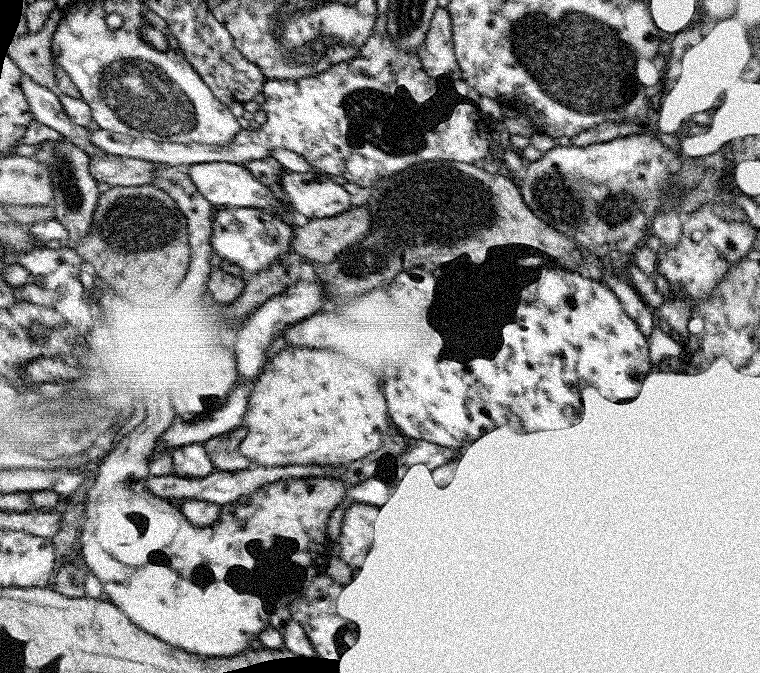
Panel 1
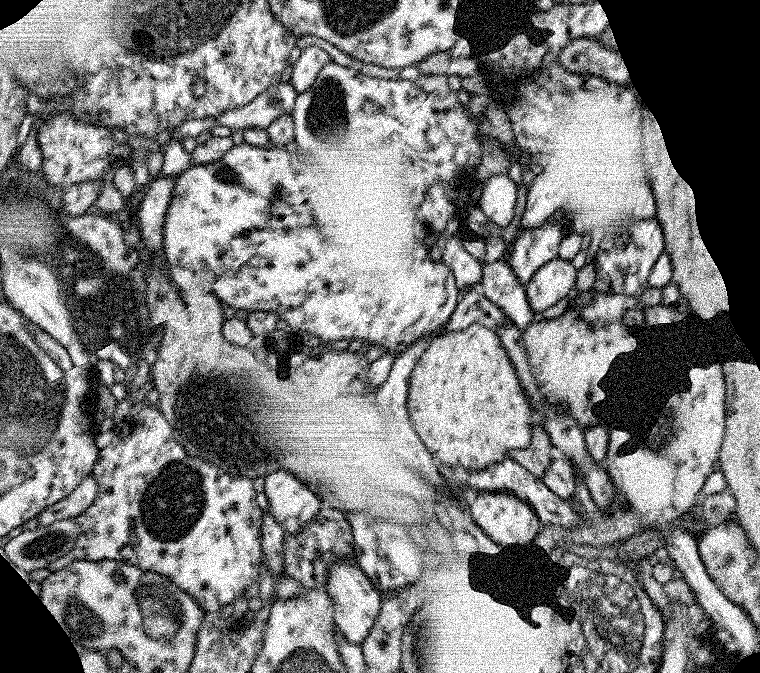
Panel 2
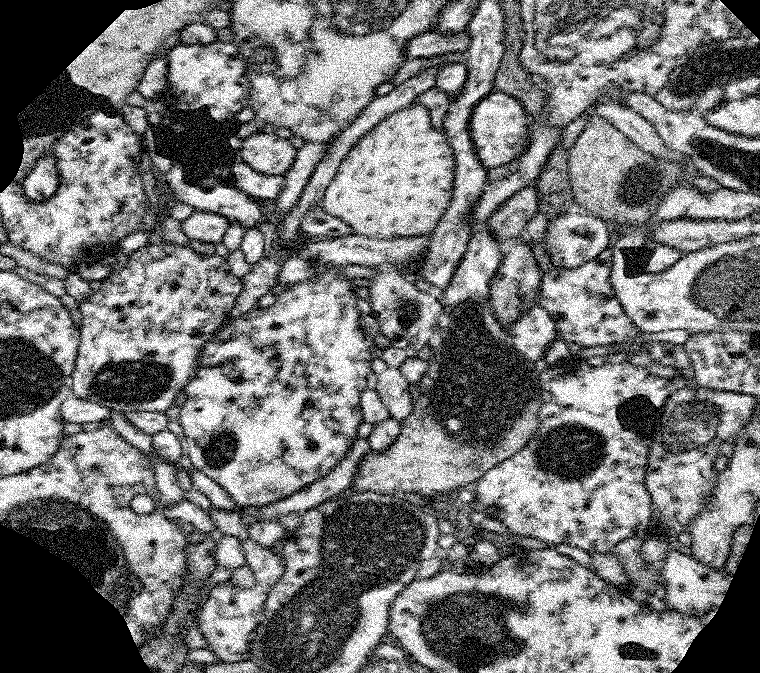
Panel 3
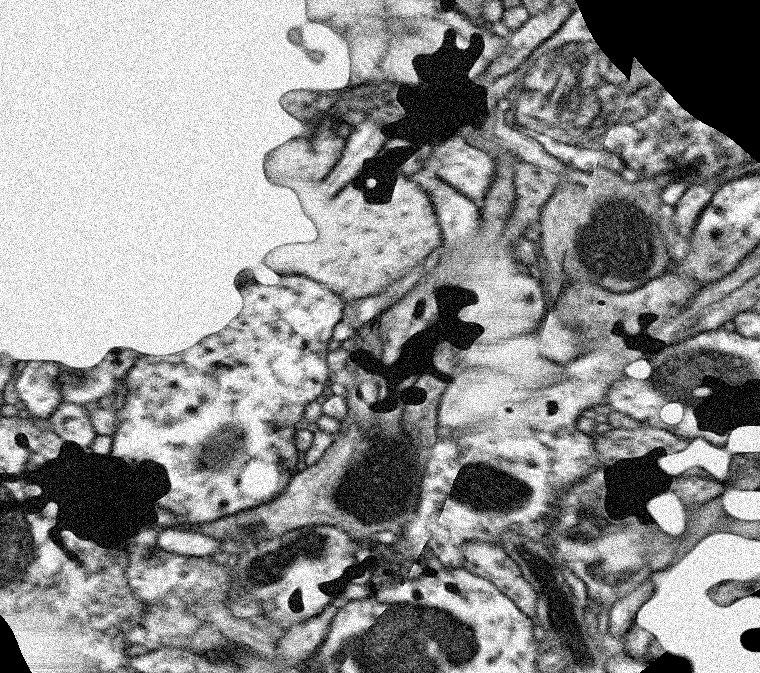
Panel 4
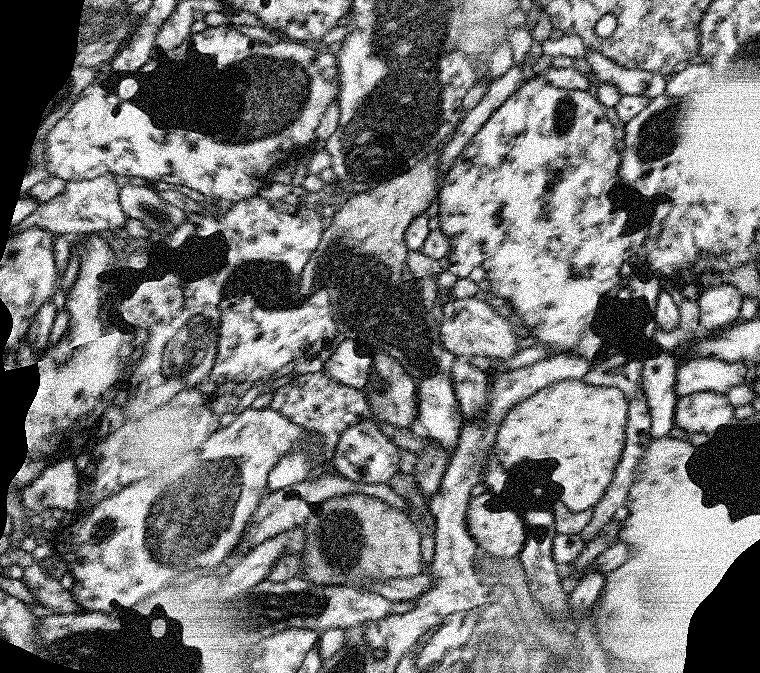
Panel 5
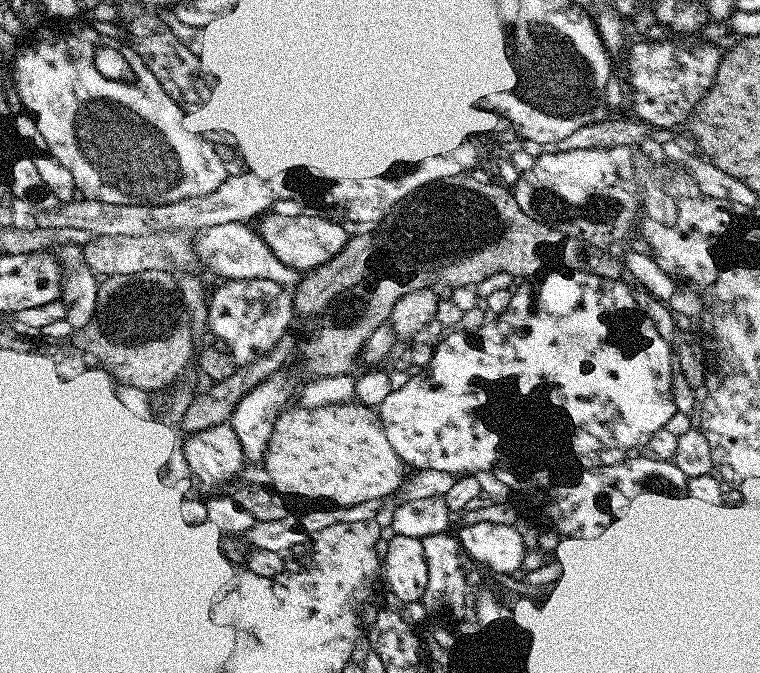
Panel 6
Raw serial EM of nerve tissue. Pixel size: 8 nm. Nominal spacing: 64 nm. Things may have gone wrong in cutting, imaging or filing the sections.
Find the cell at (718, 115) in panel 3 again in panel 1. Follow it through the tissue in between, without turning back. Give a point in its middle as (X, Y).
(19, 181)

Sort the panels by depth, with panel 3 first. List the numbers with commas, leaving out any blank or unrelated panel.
3, 5, 2, 1, 6, 4

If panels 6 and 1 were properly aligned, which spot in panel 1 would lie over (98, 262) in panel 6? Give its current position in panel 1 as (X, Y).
(100, 172)

